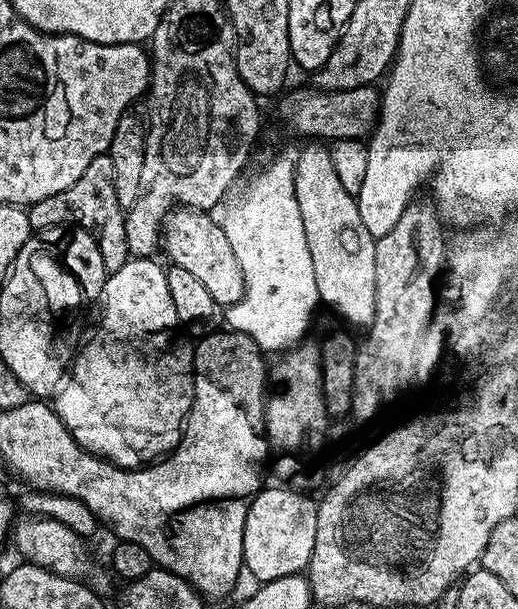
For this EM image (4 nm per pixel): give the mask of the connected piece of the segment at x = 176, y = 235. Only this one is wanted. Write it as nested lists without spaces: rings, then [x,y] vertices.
[[[190,206],[173,209],[164,219],[162,227],[162,250],[168,253],[168,262],[178,268],[187,268],[205,288],[213,294],[214,300],[222,307],[233,306],[244,295],[244,277],[242,264],[238,264],[238,256],[234,256],[234,248],[230,248],[230,238],[226,236],[224,226],[212,219],[211,213],[203,210],[193,210]]]

